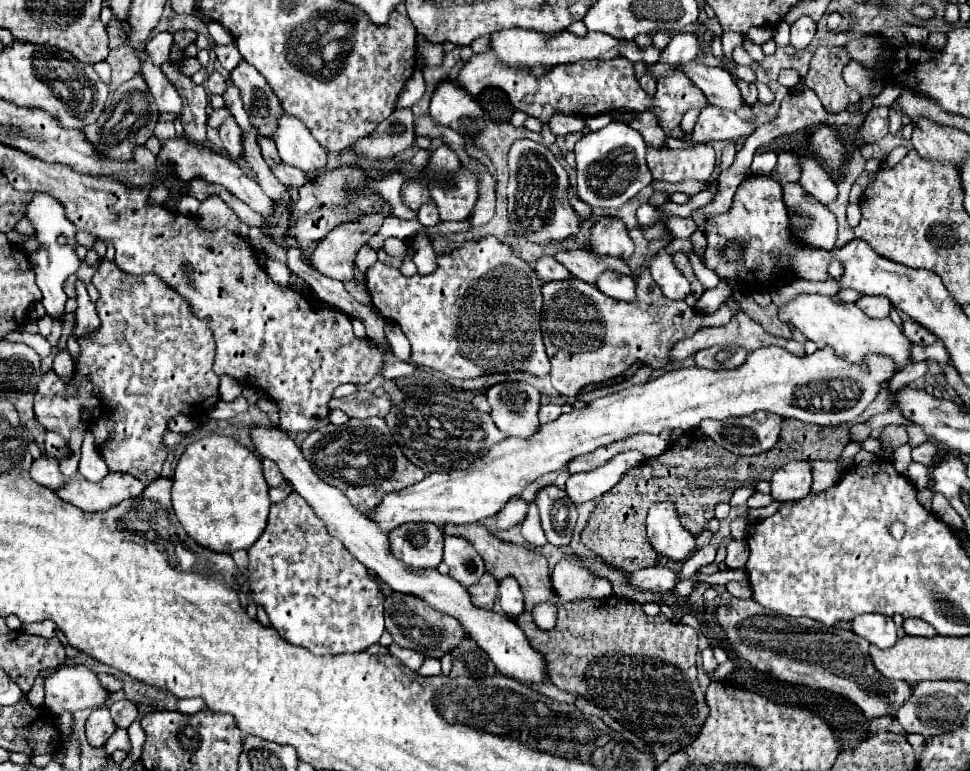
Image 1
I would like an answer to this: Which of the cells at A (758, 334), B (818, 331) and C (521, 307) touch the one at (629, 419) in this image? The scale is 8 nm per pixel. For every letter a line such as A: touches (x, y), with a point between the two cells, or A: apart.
A: touches (781, 348)
B: touches (863, 359)
C: apart

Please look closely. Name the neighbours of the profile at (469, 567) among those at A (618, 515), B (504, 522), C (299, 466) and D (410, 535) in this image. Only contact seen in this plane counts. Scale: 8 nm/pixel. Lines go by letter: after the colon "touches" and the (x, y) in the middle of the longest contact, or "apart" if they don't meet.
A: apart
B: apart
C: touches (457, 581)
D: touches (442, 548)

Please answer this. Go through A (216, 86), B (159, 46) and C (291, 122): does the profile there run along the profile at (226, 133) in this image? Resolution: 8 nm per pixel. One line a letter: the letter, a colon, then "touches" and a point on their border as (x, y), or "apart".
A: apart
B: apart
C: apart

